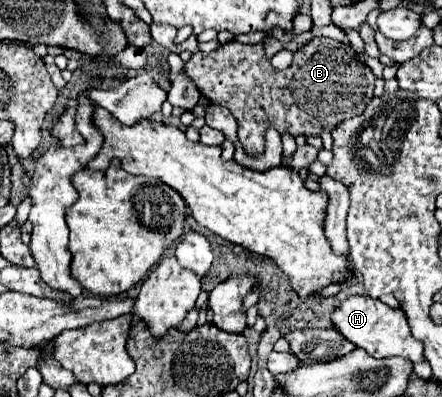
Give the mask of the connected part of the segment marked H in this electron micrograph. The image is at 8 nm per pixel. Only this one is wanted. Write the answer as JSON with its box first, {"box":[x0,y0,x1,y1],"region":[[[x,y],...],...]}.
{"box":[331,297,425,363],"region":[[[347,297],[333,313],[331,313],[333,327],[355,347],[365,349],[371,357],[383,359],[383,357],[405,357],[413,363],[419,363],[425,359],[423,355],[423,343],[411,337],[411,329],[407,325],[407,319],[403,317],[401,309],[391,309],[379,299],[373,297]]]}

